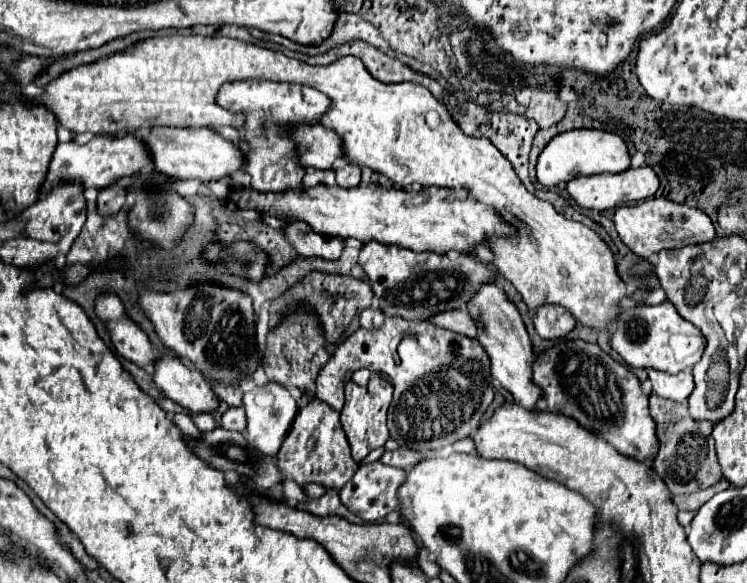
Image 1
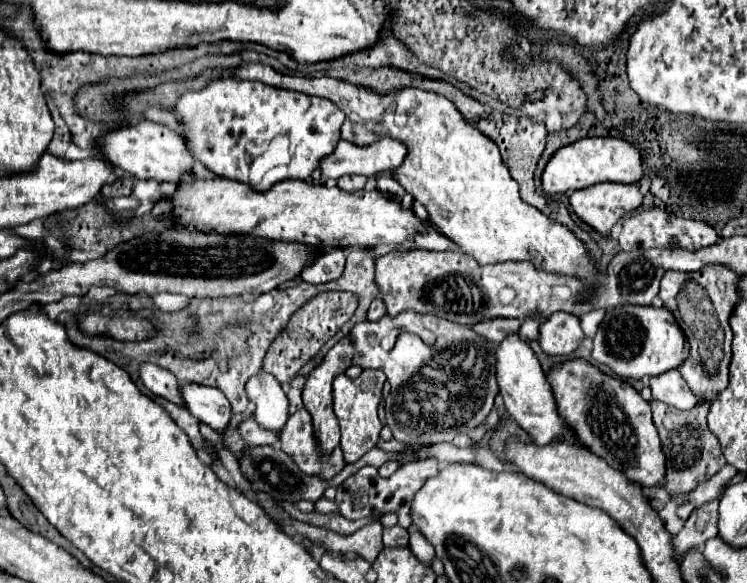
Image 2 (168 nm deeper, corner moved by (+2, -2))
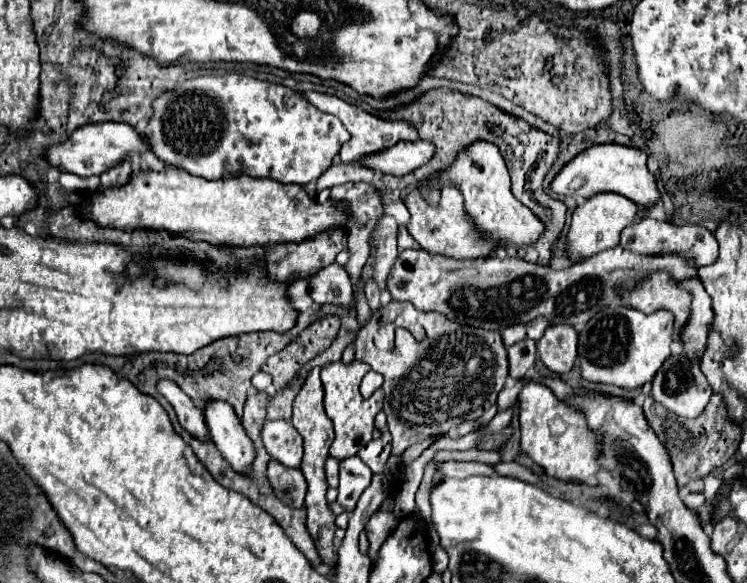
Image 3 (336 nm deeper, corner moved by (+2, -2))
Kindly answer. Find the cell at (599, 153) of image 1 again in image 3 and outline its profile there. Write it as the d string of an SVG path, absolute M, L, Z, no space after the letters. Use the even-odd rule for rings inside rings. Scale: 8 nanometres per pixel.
M606 143L604 147L590 147L588 151L584 151L584 155L576 155L576 159L564 165L564 169L556 175L556 179L552 181L552 191L560 195L572 195L578 201L590 199L596 193L618 193L642 207L656 205L662 197L656 187L654 175L646 167L646 153L616 143Z

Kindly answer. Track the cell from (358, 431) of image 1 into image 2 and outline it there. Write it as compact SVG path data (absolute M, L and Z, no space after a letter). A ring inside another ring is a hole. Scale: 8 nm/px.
M364 369L358 379L348 379L346 375L338 375L334 379L334 413L340 423L342 439L340 447L344 451L344 459L348 463L358 461L364 453L368 453L380 439L382 421L378 419L378 403L382 397L382 385L386 381L384 371L380 369Z

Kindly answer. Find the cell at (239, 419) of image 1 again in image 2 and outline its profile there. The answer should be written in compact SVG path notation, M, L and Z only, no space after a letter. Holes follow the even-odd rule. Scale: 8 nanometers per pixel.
M246 419L238 425L238 433L240 437L248 443L248 445L276 445L278 435L272 435L272 431L260 431L260 427L256 427L256 423L252 419Z

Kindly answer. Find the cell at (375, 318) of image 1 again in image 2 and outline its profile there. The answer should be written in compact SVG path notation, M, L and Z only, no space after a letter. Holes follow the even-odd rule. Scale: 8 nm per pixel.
M378 297L378 299L372 301L372 305L370 305L370 309L368 309L368 321L378 321L378 319L384 317L384 315L386 315L386 307L384 307L382 299Z

